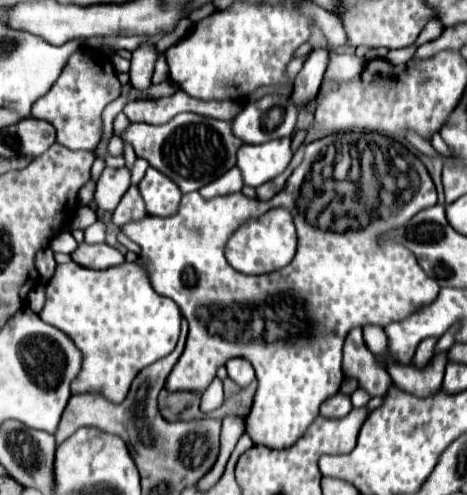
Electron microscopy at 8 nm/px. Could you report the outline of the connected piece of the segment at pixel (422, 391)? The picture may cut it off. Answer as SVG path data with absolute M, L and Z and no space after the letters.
M446 352L434 354L432 360L424 368L392 364L392 360L388 360L386 372L390 374L392 382L398 388L402 388L404 392L412 392L416 396L428 396L428 394L436 392L436 388L442 386L446 362L448 362L448 354Z

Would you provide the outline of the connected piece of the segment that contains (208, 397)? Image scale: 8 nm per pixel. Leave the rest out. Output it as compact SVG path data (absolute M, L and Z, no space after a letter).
M215 377L206 392L203 393L200 409L203 412L210 412L222 405L224 400L223 382Z

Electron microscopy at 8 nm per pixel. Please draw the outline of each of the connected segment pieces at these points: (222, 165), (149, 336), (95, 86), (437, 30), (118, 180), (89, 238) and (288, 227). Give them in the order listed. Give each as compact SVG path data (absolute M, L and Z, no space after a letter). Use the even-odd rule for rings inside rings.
M190 112L178 114L168 124L162 126L130 124L120 134L120 138L134 148L138 158L148 160L152 168L164 172L164 176L174 180L174 184L178 184L182 194L200 190L202 186L220 178L226 170L230 170L236 164L236 150L242 144L242 140L236 138L232 132L232 122L204 118ZM226 150L228 150L228 158L226 158Z
M76 262L56 266L56 272L46 286L44 308L38 316L44 322L64 330L64 334L68 334L76 348L80 348L80 352L84 354L82 368L72 386L114 388L114 402L122 402L130 390L134 376L144 366L168 356L174 350L180 334L180 310L170 298L156 294L146 278L148 276L144 268L134 262L124 262L108 270L92 270Z
M82 48L64 66L54 86L32 106L32 116L50 122L56 128L56 142L70 150L94 150L100 140L102 120L100 114L120 96L122 84L116 78L116 70L106 52L96 48Z
M430 20L426 26L424 26L424 30L420 32L420 36L418 36L418 40L414 42L414 46L422 46L422 44L426 44L426 42L430 42L430 40L436 40L440 34L442 34L442 24L438 22L438 20Z
M126 168L104 170L96 183L94 193L98 209L114 211L128 186L130 186L130 172Z
M98 218L96 220L96 224L92 224L88 230L84 230L84 240L88 242L88 244L96 244L96 242L104 242L104 236L106 236L106 226L104 226L104 222Z
M274 208L258 220L240 226L228 240L228 264L244 274L270 274L284 268L294 258L297 234L293 217L286 208Z

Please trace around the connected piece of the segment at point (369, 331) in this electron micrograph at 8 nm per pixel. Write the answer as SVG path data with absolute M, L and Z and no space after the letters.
M364 326L364 340L372 354L380 356L380 352L388 350L388 336L380 326Z

